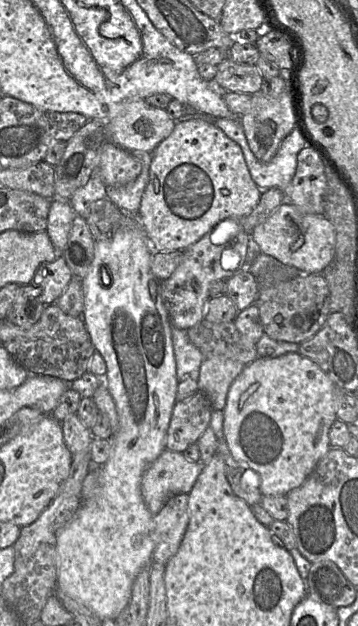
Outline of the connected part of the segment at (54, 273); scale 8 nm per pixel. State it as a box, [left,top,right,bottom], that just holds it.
[33,256,73,305]

